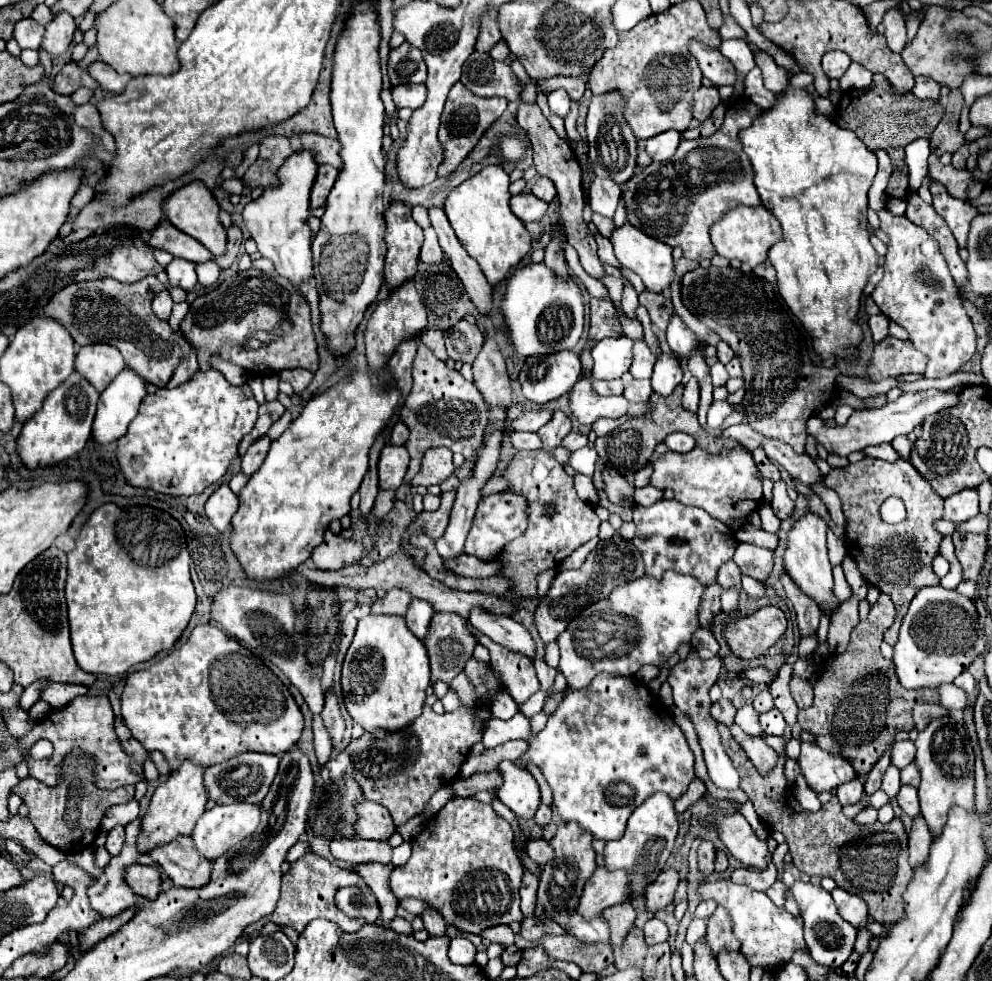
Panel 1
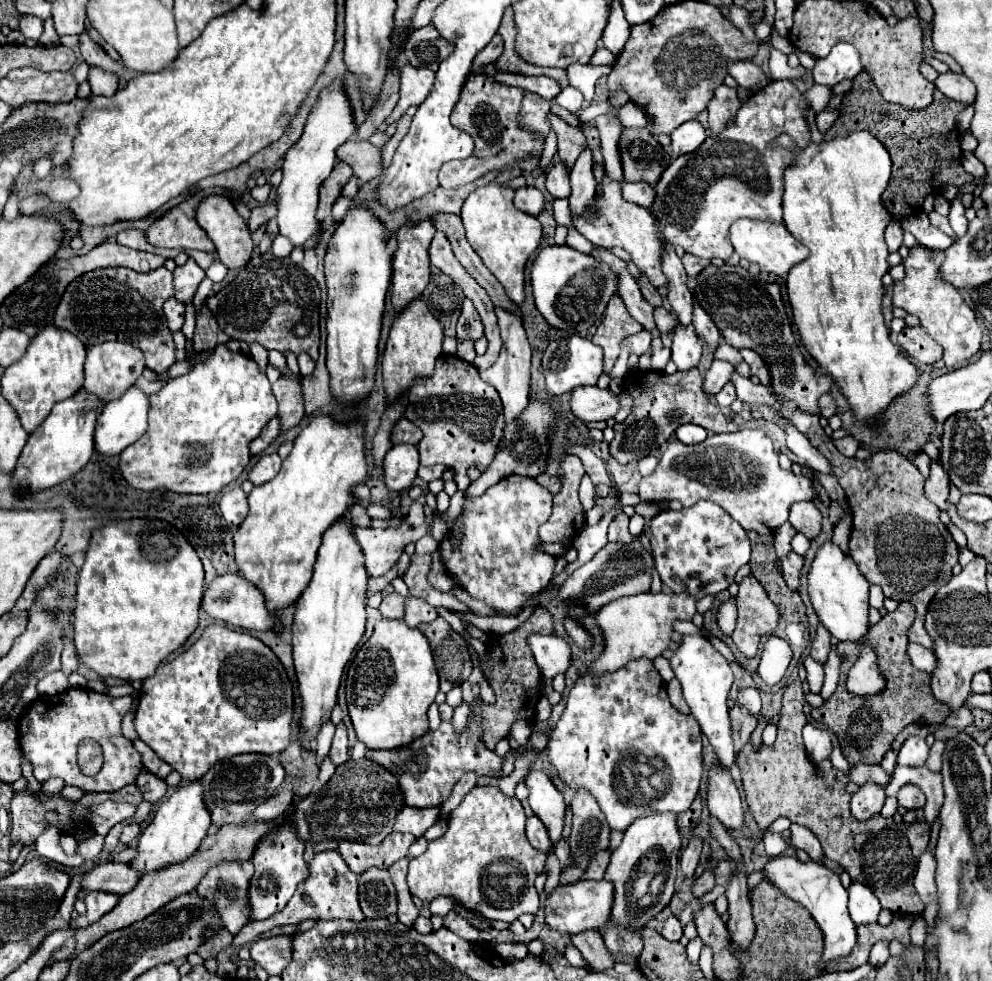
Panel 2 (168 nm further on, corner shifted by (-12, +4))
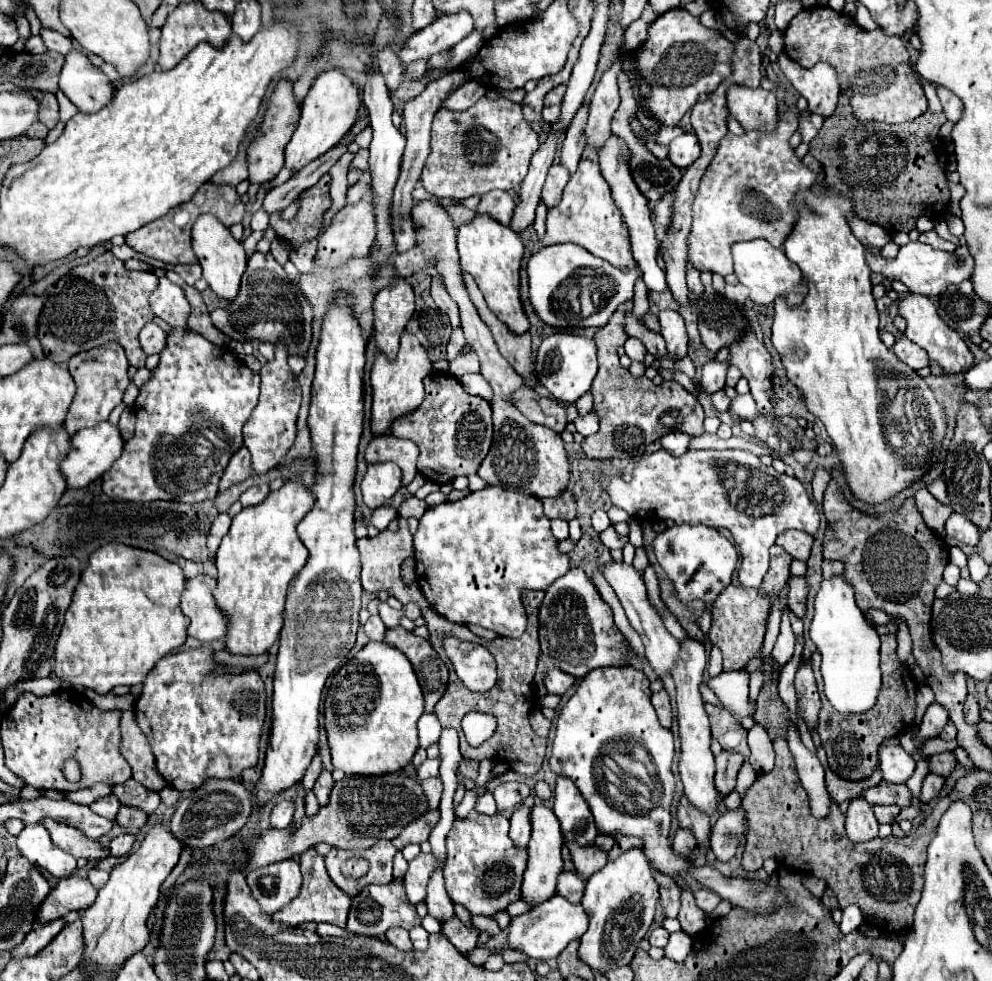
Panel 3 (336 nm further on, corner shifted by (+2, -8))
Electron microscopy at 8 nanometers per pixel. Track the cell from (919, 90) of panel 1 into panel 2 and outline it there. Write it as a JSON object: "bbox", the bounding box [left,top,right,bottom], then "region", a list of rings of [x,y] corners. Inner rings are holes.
{"bbox":[935,72,975,104],"region":[[[955,72],[941,74],[935,86],[955,102],[963,102],[963,104],[975,102],[975,84],[965,74],[955,74]]]}

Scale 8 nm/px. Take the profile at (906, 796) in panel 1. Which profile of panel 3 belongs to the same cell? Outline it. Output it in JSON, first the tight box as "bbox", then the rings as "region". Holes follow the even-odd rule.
{"bbox":[873,804,901,824],"region":[[[893,804],[893,806],[873,806],[873,812],[875,812],[879,824],[891,824],[893,818],[901,812],[901,808],[897,804]]]}

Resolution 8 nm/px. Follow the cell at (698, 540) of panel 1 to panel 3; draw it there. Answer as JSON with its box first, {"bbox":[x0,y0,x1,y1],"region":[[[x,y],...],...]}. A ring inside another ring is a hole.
{"bbox":[653,524,739,604],"region":[[[675,524],[667,528],[655,536],[653,552],[671,580],[675,598],[681,604],[689,604],[693,600],[715,602],[717,596],[731,584],[731,576],[739,560],[735,546],[723,538],[717,528],[705,524]]]}

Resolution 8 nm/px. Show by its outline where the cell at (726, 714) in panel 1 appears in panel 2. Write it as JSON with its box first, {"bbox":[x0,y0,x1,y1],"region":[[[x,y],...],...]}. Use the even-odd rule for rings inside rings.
{"bbox":[729,706,759,756],"region":[[[735,706],[729,712],[729,718],[731,718],[731,732],[733,732],[733,744],[735,744],[735,756],[737,756],[743,750],[743,746],[749,742],[759,720],[741,706]]]}

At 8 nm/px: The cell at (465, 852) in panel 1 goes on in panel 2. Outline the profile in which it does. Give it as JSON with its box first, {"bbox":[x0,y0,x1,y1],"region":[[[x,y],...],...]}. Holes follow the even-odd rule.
{"bbox":[409,786,547,922],"region":[[[477,786],[473,788],[459,808],[451,812],[449,828],[447,832],[429,842],[429,848],[425,854],[409,862],[409,892],[423,902],[431,902],[439,894],[455,896],[461,904],[481,912],[489,920],[503,920],[513,922],[521,914],[529,912],[535,914],[539,908],[539,894],[533,886],[535,878],[541,874],[545,866],[547,854],[531,848],[527,836],[525,836],[525,812],[517,798],[507,798],[499,788],[495,786]]]}

